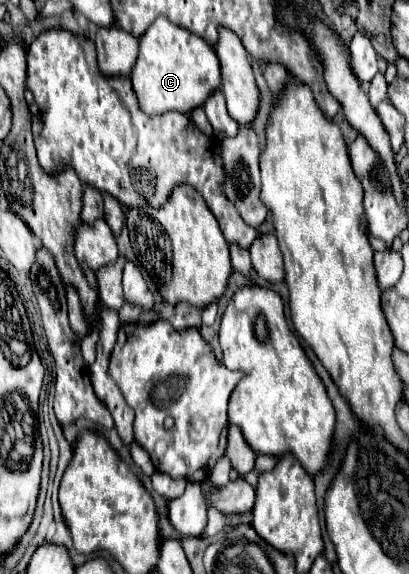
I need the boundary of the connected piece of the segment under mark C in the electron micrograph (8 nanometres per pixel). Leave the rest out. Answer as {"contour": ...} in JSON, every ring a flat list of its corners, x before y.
{"contour":[[157,18,139,38,139,58,131,72,131,82,143,112,161,114,175,110,189,114,205,104,211,92,221,88,219,60,215,50,203,38,171,24,167,18]]}

